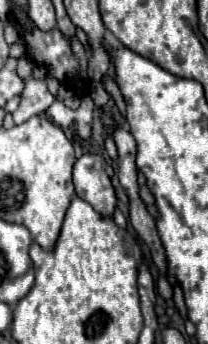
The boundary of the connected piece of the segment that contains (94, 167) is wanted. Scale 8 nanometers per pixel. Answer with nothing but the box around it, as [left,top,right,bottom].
[72,154,118,216]

